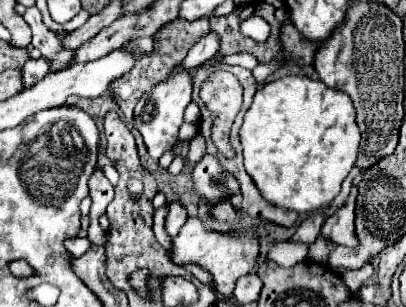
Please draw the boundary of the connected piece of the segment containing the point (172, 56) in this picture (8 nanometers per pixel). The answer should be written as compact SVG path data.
M174 19L172 23L166 23L164 27L160 27L158 33L154 33L154 51L140 55L140 59L136 59L136 65L132 67L132 71L124 73L122 77L114 79L110 85L110 95L116 101L116 105L120 107L120 111L124 113L124 119L128 123L132 123L132 111L138 103L138 99L150 91L160 79L164 79L176 65L180 65L186 57L186 53L190 51L190 47L210 31L208 19L196 19L196 21L186 21L186 19Z

